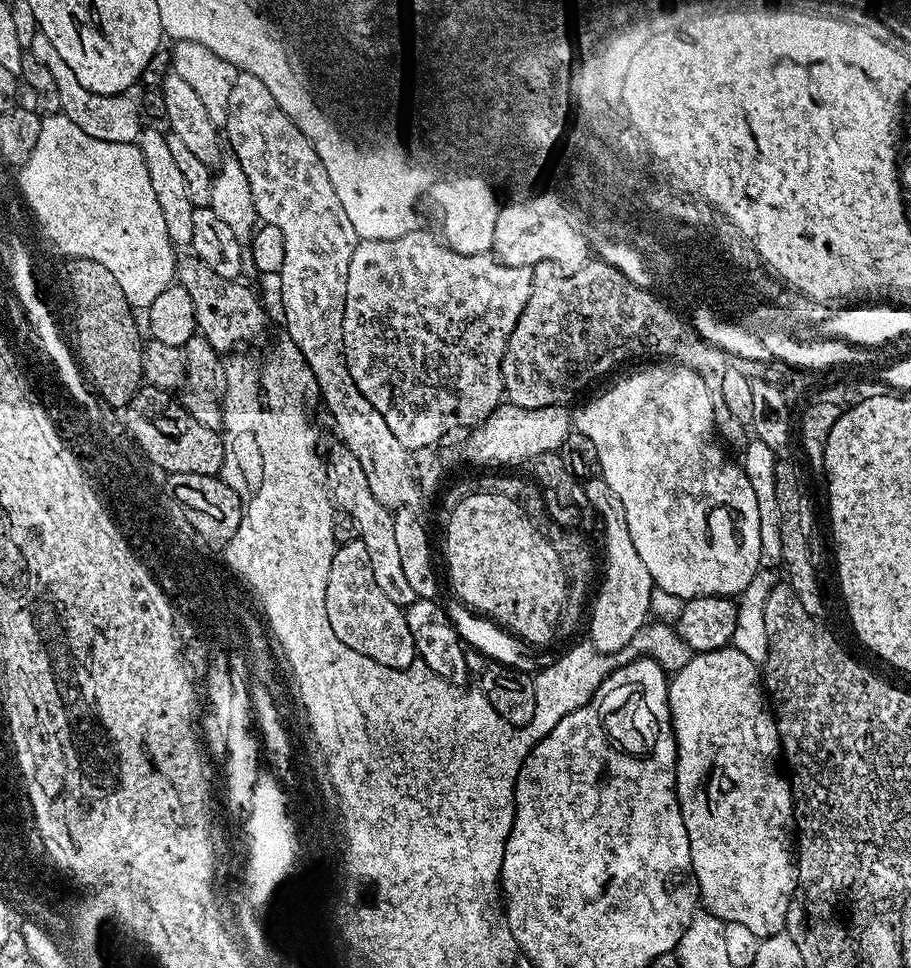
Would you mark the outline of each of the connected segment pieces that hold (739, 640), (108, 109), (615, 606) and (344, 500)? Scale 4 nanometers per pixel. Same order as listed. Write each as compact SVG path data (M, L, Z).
M755 438L749 439L743 449L742 467L746 478L750 478L750 486L754 490L754 498L758 501L758 538L762 538L760 547L760 567L749 586L741 592L737 601L738 621L734 630L731 645L757 664L762 664L768 656L768 639L766 638L765 604L769 591L778 583L778 576L767 568L779 569L782 564L782 514L778 510L778 490L774 482L777 454L766 446L765 442Z
M39 31L33 36L32 48L30 44L31 55L36 56L38 62L42 62L49 68L50 74L54 74L56 96L59 99L63 115L68 116L70 122L74 122L74 126L78 126L78 130L86 130L86 134L90 134L90 138L102 138L102 142L131 144L139 141L142 127L141 105L135 99L132 101L131 95L107 96L86 90L86 86L82 86L82 82L78 82L78 78L74 78L74 70L70 70L70 66L66 66L66 62L62 62L58 50L54 50L53 44L50 43L50 38L46 38L46 34Z
M603 478L589 479L584 484L589 509L600 515L604 523L604 560L602 556L602 576L600 593L590 604L592 621L588 624L590 643L597 652L620 652L645 627L650 620L651 594L654 589L650 570L646 570L642 558L638 558L638 550L630 539L630 526L626 526L626 510L622 510L622 502L610 486L606 486Z
M337 446L329 456L327 453L326 472L331 480L330 495L335 507L339 511L350 514L358 526L359 540L366 546L366 554L370 554L370 570L374 570L374 579L377 580L378 587L386 593L386 598L390 598L390 602L407 609L408 605L413 604L418 597L402 571L402 557L394 535L393 509L382 506L382 502L374 498L374 493L370 490L370 482L366 478L366 473L362 471L362 465L359 464L358 458L354 458L354 454L350 454L348 448Z

